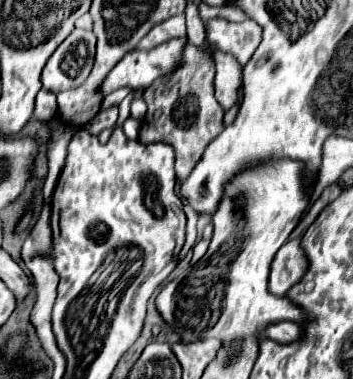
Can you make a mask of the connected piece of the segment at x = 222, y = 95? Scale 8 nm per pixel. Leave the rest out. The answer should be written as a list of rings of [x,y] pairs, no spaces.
[[[212,44],[208,46],[212,48],[216,62],[216,84],[218,84],[216,96],[222,108],[228,110],[238,98],[238,88],[242,84],[242,66],[234,60],[234,56],[216,50]]]

